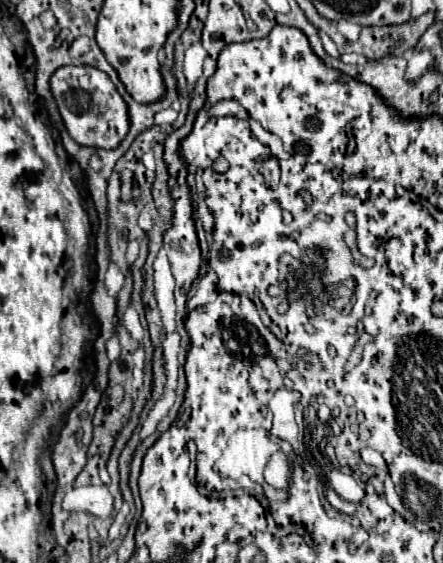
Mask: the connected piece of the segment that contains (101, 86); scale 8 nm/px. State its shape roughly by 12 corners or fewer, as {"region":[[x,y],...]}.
{"region":[[63,66],[51,78],[77,144],[113,150],[127,104],[105,72]]}

